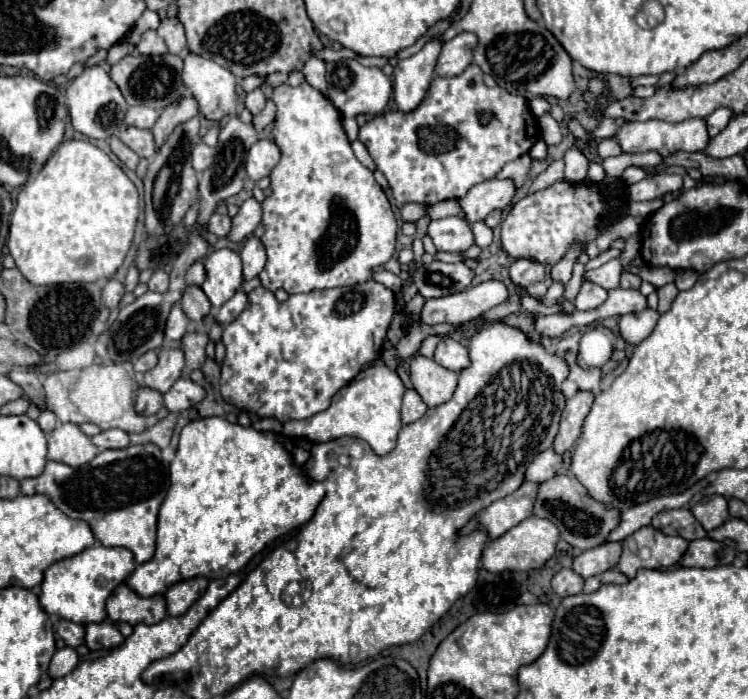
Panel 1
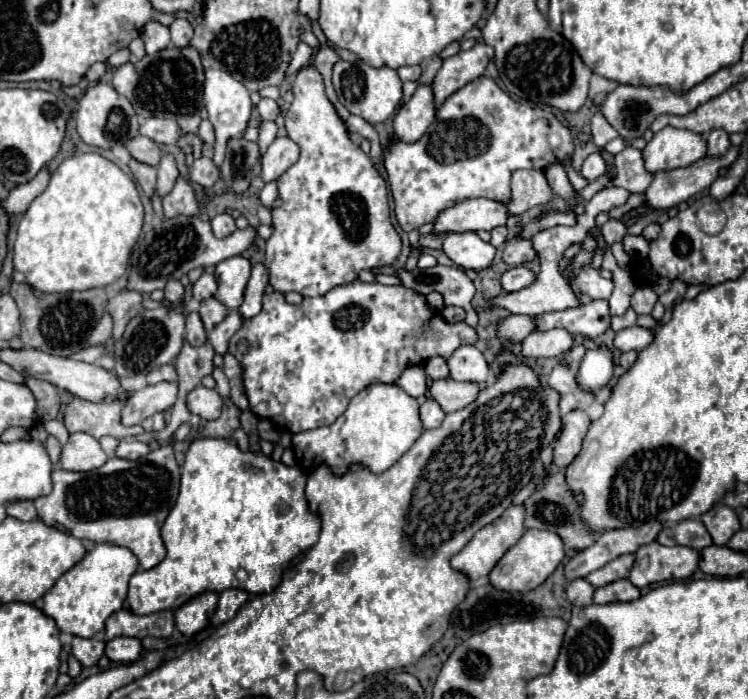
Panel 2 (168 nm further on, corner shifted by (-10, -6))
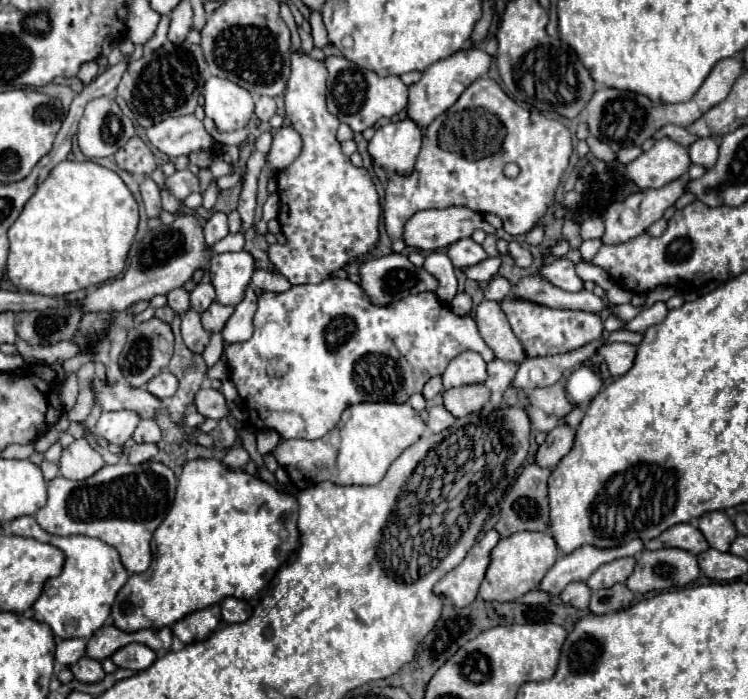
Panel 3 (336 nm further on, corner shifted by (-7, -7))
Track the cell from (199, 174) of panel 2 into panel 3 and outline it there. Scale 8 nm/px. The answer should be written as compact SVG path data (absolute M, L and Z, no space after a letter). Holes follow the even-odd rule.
M189 169L175 171L171 177L165 179L165 187L163 189L169 191L173 197L177 197L177 199L183 201L193 191L199 191L199 179Z

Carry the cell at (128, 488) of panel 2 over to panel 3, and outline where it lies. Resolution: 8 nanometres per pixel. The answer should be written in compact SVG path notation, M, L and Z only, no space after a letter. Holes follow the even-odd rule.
M159 463L105 465L85 481L57 477L47 483L47 505L35 513L37 523L51 535L87 535L115 547L127 573L143 573L151 565L151 537L169 513L177 477Z

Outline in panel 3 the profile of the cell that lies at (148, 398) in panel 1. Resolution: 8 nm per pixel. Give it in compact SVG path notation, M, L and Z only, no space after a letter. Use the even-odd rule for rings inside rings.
M143 419L133 435L135 443L159 443L161 441L161 429L157 427L155 419Z

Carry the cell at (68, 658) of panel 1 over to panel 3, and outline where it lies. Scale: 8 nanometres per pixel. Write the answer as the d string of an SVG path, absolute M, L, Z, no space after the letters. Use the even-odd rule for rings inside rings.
M65 639L65 641L59 641L57 643L55 659L61 665L73 665L83 655L85 655L85 641L83 639Z

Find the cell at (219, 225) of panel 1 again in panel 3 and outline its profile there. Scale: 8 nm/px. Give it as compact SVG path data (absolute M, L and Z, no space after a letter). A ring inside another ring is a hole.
M213 213L205 227L203 227L203 233L205 233L205 243L207 245L213 245L217 241L221 241L225 235L229 235L229 229L227 229L227 215L225 213Z

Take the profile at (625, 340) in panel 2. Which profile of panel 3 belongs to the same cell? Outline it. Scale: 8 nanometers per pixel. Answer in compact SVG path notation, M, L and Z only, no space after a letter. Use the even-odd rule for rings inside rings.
M603 339L597 343L589 343L577 351L563 353L563 355L551 355L551 357L533 357L525 359L519 365L519 371L513 379L513 387L517 389L535 389L535 387L549 387L557 383L565 371L581 365L589 355L593 355L603 345Z

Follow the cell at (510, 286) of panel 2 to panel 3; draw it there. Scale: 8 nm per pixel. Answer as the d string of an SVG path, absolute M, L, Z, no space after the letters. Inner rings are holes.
M495 277L489 281L485 289L485 299L489 301L503 301L507 295L511 295L511 283L503 277Z

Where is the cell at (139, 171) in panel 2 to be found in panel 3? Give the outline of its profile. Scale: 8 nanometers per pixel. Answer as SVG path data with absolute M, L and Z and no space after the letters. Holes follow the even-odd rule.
M149 177L141 179L141 195L143 195L143 203L145 203L145 211L147 217L159 217L163 207L161 207L161 189L155 185L155 181L151 181Z

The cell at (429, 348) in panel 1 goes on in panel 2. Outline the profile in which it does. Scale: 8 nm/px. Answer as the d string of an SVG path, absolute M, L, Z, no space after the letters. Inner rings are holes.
M440 356L430 358L430 360L424 364L424 370L426 370L426 374L428 374L432 380L436 380L436 378L446 378L446 376L448 376L446 360L440 358Z

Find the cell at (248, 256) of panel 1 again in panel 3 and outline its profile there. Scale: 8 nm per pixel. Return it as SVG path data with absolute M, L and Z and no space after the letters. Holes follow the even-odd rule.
M249 287L243 301L235 307L235 313L231 315L231 319L225 323L225 327L221 331L225 345L247 341L253 335L253 315L255 315L255 311L257 311L257 295Z

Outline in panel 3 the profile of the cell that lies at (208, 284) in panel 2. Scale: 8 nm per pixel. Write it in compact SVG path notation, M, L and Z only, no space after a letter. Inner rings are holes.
M199 283L191 291L191 309L195 309L197 313L207 311L213 301L215 301L215 289L211 283Z

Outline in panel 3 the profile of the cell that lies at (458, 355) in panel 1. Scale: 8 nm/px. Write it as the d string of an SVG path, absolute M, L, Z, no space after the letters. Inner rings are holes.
M465 351L447 365L441 379L443 391L471 383L483 383L487 379L487 363L475 351Z

